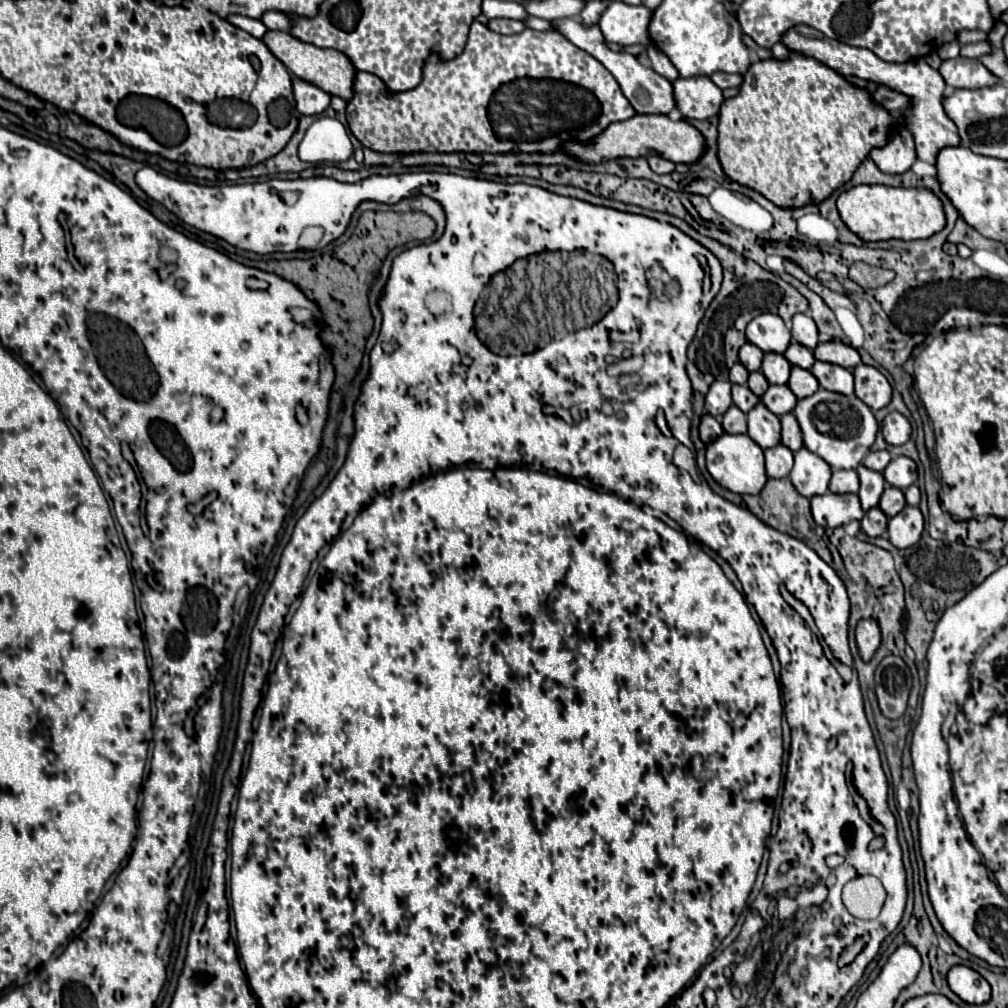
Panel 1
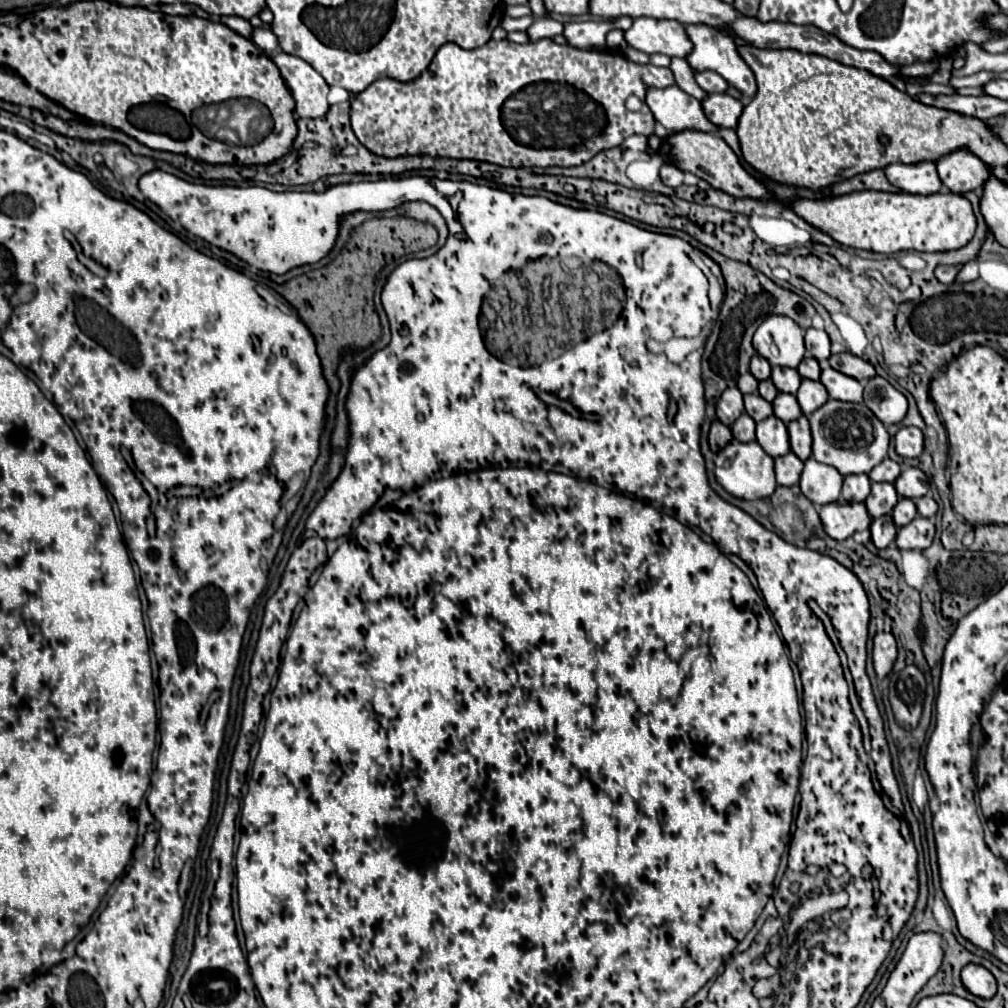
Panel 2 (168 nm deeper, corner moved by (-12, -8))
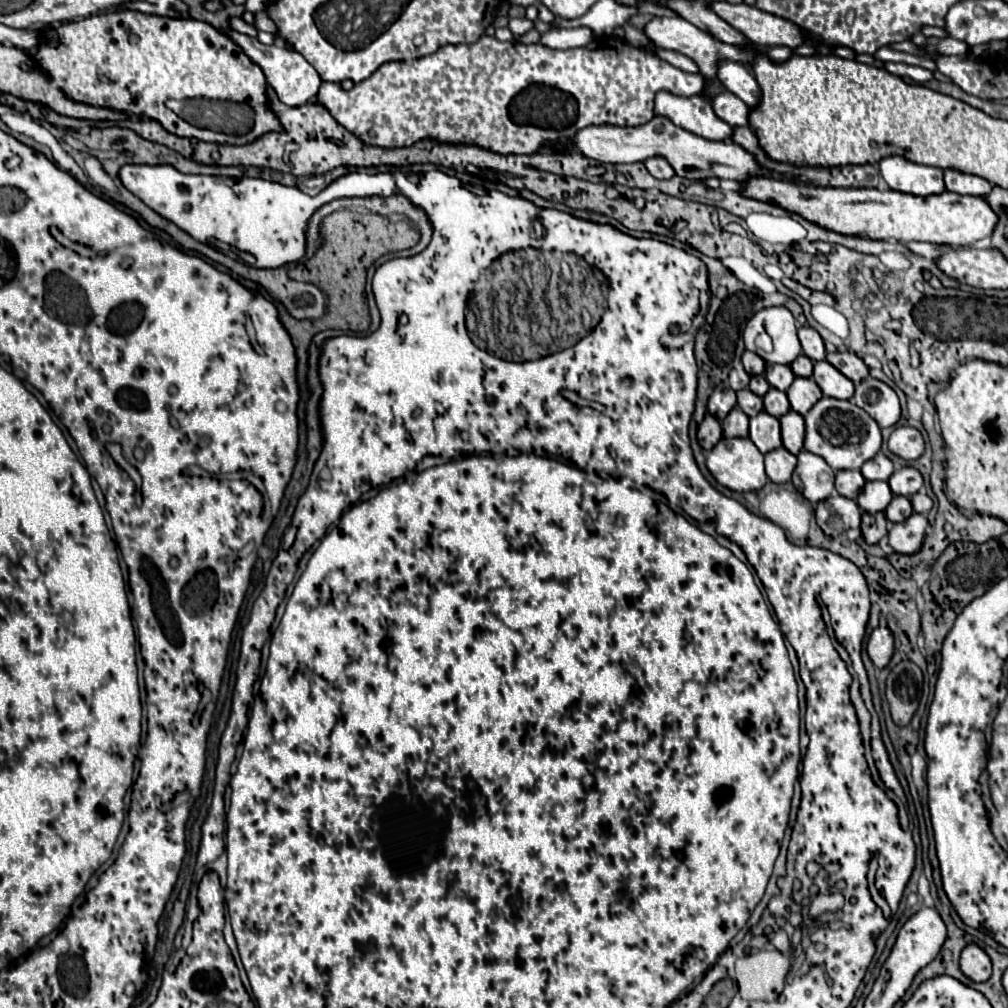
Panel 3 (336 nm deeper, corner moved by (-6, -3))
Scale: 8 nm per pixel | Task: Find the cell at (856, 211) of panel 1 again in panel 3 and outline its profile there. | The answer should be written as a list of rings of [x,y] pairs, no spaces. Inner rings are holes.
[[[749,176],[741,184],[741,194],[745,198],[763,200],[777,204],[787,212],[799,214],[805,220],[833,230],[845,236],[869,236],[871,240],[925,240],[933,244],[947,246],[969,246],[973,240],[987,238],[993,232],[997,214],[979,196],[961,196],[953,192],[941,192],[931,196],[913,196],[895,190],[877,188],[819,188],[797,184],[781,178]]]

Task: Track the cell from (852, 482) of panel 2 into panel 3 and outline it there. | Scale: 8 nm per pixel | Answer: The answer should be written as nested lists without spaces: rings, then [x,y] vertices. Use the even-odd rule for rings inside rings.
[[[841,470],[835,478],[835,488],[841,496],[857,500],[857,494],[861,492],[861,486],[865,484],[865,478],[859,470]]]

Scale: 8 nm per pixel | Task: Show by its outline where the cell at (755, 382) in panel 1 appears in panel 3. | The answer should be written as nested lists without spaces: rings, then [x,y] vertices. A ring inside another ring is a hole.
[[[761,374],[761,376],[751,376],[751,384],[749,384],[749,388],[751,388],[757,396],[765,396],[767,390],[769,390],[769,382],[765,380],[763,374]]]

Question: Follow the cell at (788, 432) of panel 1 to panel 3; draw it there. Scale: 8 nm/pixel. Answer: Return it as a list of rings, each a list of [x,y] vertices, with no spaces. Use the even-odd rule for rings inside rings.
[[[789,412],[785,416],[779,418],[781,422],[781,438],[783,438],[783,446],[791,452],[791,454],[799,454],[803,450],[803,440],[805,440],[805,422],[803,416],[797,412]]]

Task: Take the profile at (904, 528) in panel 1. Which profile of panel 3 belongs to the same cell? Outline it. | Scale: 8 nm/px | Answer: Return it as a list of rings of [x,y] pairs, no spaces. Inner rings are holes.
[[[913,512],[905,522],[889,526],[889,546],[901,554],[913,554],[921,548],[925,538],[927,518],[923,514]]]

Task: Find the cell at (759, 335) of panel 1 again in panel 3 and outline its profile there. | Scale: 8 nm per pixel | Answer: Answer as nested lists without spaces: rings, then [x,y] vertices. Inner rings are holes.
[[[775,306],[775,308],[765,308],[759,310],[745,326],[743,332],[745,338],[745,348],[759,354],[765,362],[773,362],[773,364],[791,364],[799,354],[801,354],[801,344],[797,338],[797,326],[795,326],[795,318],[789,310],[785,310],[783,306]],[[759,328],[765,328],[765,332],[771,336],[775,350],[771,354],[763,352],[761,348],[757,348],[755,338],[759,334]]]

